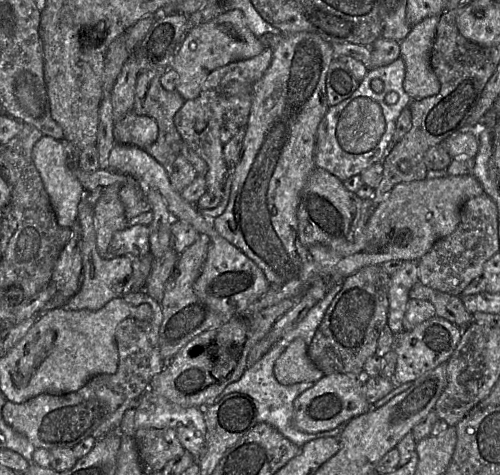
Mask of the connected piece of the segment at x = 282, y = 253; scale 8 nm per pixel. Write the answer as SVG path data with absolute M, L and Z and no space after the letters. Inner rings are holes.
M306 31L283 34L281 35L280 42L272 50L272 61L269 68L266 70L264 75L253 84L251 111L248 123L246 125L246 135L243 143L243 150L238 164L232 170L233 183L230 201L224 213L215 218L213 221L213 225L218 233L223 238L228 240L231 244L240 249L252 261L254 261L255 264L264 272L266 279L269 283L269 288L267 292L258 300L248 305L245 311L245 315L250 315L252 313L256 313L268 307L274 306L284 299L301 296L302 293L307 290L316 280L326 280L326 282L331 283L332 288L335 285L340 284L349 275L366 266L381 265L391 260L418 262L418 260L423 255L425 255L438 240L450 235L457 228L460 222L460 211L463 203L470 198L479 196L484 193L484 189L481 183L473 175L446 175L435 179L425 178L420 181L397 184L382 201L382 203L377 207L377 209L373 212L367 224L361 230L357 231L356 223L354 238L346 246L343 246L337 250L333 250L330 247L322 244L313 244L309 246L303 245L298 236L297 209L300 200L300 194L307 182L307 179L310 174L316 169L314 156L317 129L329 108L326 93L326 76L328 68L333 59L334 54L332 45L323 40L317 34Z

